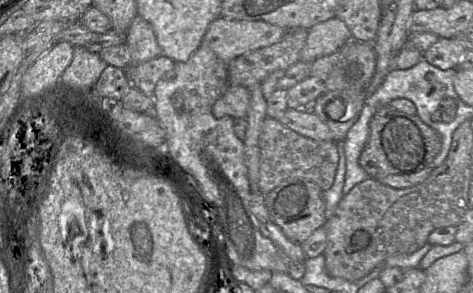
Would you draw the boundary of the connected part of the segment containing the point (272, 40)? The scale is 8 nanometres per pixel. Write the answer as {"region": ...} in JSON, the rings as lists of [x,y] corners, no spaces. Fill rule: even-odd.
{"region":[[[218,16],[208,26],[202,43],[226,65],[236,57],[279,42],[287,30],[263,21],[229,20]]]}

